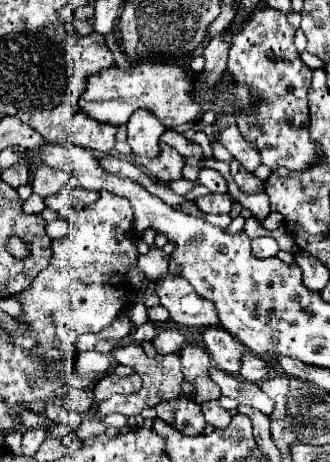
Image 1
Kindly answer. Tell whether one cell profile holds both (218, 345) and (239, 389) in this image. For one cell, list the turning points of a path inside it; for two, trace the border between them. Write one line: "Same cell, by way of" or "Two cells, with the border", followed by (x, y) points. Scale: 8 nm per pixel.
Two cells, with the border (213, 365), (215, 368), (219, 368), (220, 370), (226, 371), (228, 374), (238, 376)

